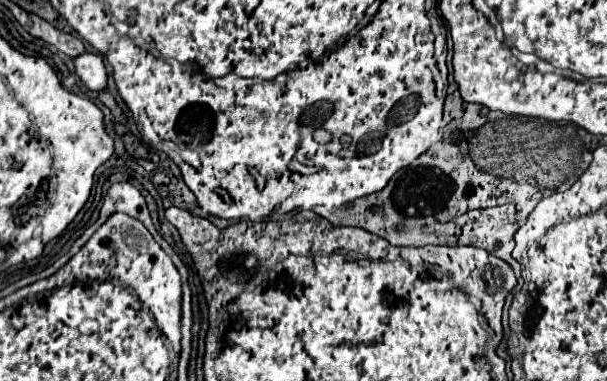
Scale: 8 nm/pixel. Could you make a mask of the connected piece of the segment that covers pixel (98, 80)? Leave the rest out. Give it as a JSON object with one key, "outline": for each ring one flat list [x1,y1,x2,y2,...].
{"outline":[[82,53,78,57,74,57,74,67,76,67,76,75,80,77,80,81,92,89,92,91,102,91,106,87,106,69,104,69,104,61,100,55,94,53]]}

